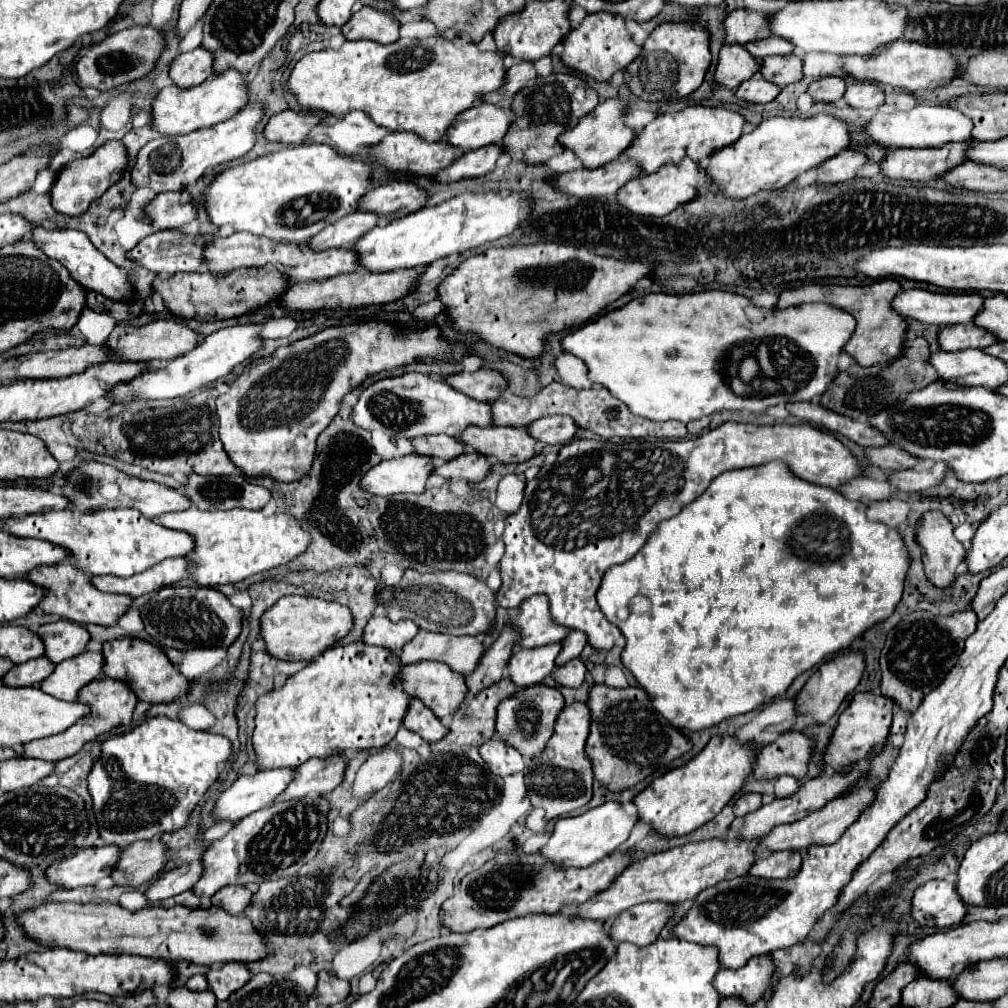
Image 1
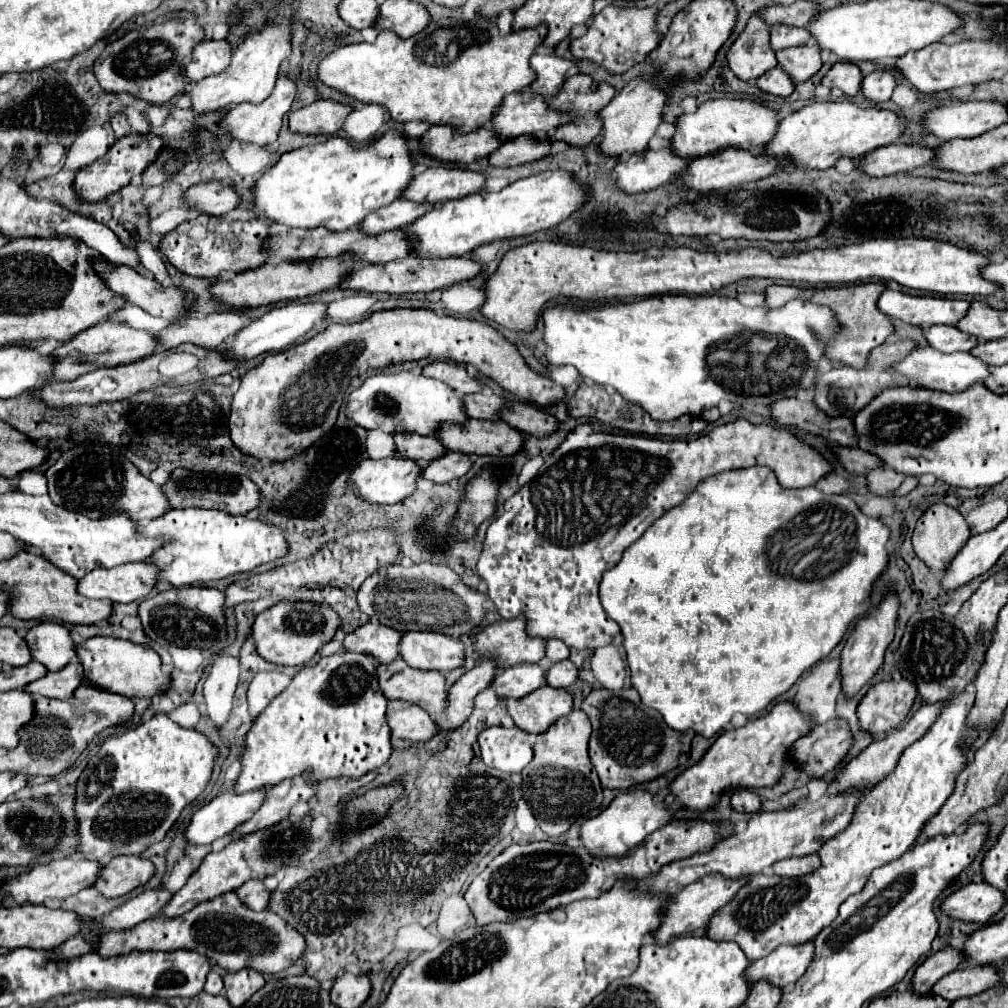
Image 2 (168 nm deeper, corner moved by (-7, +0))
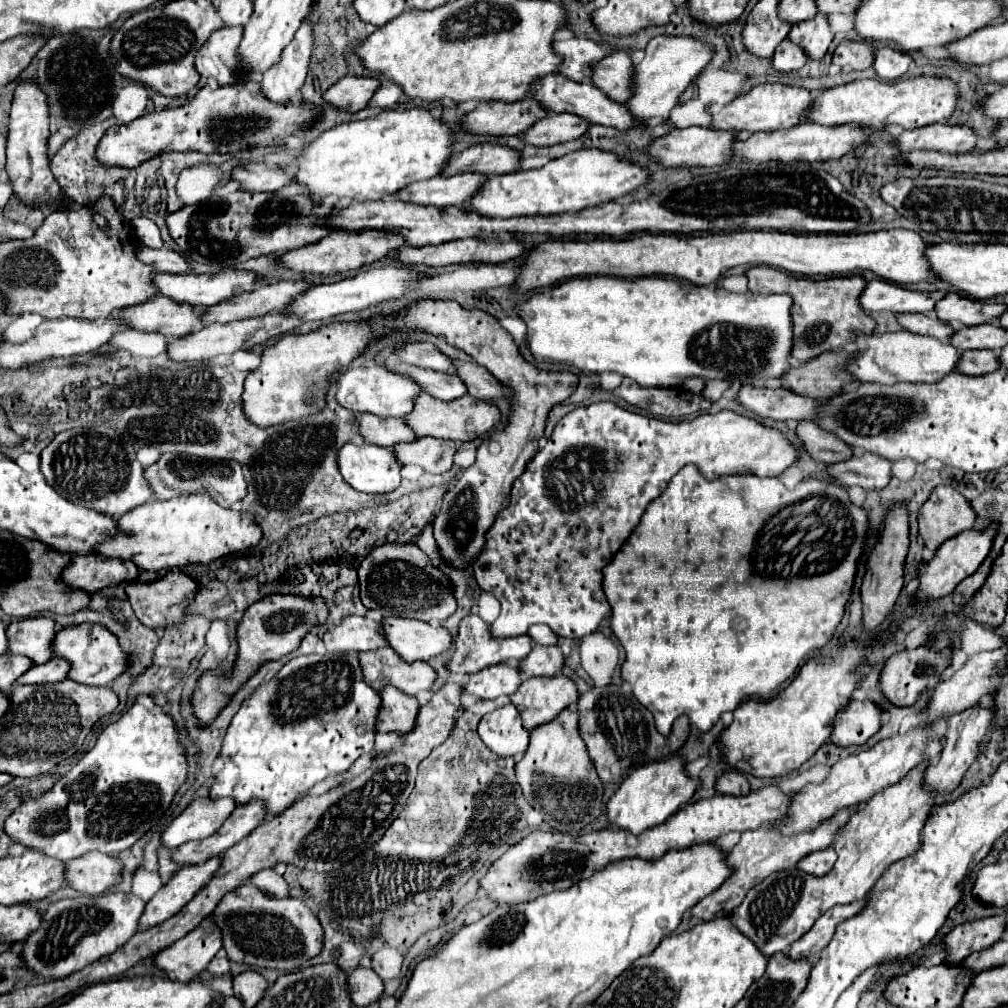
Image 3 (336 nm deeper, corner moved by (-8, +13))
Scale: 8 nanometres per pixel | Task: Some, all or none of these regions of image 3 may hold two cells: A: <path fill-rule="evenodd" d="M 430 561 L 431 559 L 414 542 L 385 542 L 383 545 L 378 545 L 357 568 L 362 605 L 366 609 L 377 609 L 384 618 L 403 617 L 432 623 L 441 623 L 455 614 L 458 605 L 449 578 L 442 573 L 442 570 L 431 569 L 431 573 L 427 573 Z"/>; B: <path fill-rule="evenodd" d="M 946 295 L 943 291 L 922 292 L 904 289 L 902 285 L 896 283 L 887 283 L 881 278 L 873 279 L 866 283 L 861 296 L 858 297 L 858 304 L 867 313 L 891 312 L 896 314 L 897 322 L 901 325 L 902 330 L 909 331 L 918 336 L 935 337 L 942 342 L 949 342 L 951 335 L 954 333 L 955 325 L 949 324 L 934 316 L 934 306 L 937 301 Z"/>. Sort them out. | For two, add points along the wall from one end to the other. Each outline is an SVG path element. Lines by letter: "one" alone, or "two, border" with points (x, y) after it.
A: one
B: two, border (932, 313), (914, 313), (896, 314)

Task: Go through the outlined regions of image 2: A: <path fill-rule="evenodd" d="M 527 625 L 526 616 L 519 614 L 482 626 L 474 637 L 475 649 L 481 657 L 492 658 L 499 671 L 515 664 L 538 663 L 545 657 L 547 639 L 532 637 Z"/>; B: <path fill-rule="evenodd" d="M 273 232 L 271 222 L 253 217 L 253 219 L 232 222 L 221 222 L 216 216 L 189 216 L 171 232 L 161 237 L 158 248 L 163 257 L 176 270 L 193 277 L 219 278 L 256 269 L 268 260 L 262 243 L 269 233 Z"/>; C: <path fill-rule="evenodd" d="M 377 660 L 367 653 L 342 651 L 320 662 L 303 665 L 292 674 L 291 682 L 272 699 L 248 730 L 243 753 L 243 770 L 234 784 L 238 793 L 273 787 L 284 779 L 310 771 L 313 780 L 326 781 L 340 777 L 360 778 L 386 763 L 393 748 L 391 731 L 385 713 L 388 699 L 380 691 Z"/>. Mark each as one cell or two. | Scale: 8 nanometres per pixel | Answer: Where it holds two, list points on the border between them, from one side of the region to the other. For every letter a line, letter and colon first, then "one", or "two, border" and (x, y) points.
A: one
B: one
C: one

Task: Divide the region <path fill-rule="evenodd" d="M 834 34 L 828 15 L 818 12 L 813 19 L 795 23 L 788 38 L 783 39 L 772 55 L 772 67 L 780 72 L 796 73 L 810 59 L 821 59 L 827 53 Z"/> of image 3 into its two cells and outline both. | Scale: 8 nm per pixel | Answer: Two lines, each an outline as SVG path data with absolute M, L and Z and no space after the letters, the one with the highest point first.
M818 12L813 19L795 23L789 32L788 38L801 46L809 54L809 58L821 59L827 53L834 34L828 23L828 15Z
M789 38L783 39L772 55L772 67L784 73L796 73L809 61L809 54Z

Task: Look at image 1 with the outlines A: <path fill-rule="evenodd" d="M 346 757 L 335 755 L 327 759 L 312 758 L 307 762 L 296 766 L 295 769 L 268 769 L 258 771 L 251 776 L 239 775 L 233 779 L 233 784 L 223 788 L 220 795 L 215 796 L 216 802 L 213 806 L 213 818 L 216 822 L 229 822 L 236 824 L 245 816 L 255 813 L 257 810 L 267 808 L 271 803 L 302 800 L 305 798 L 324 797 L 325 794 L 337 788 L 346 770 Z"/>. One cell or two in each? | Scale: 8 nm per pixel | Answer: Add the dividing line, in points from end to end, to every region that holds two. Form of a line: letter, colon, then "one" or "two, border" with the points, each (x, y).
A: two, border (294, 769), (292, 777), (274, 798), (274, 802)

